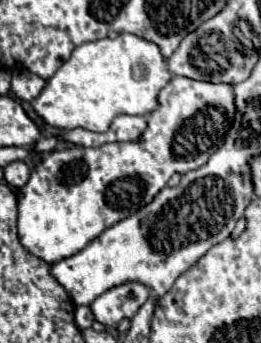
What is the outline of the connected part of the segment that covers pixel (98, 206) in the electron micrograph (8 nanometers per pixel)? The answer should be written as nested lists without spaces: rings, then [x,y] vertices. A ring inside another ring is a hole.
[[[177,77],[171,79],[159,93],[159,107],[149,113],[147,121],[149,121],[149,127],[147,131],[133,143],[107,143],[107,145],[101,145],[97,149],[85,149],[85,147],[71,147],[71,149],[63,149],[63,151],[53,151],[53,153],[47,153],[43,157],[43,161],[33,169],[31,173],[31,179],[27,181],[27,185],[23,185],[19,191],[17,191],[17,207],[19,207],[19,221],[17,221],[17,233],[19,233],[19,243],[35,257],[47,261],[47,263],[57,263],[69,255],[75,255],[77,251],[81,251],[89,241],[93,241],[95,237],[99,237],[105,229],[109,229],[111,225],[115,225],[117,221],[125,219],[127,215],[139,211],[141,207],[145,207],[169,181],[169,177],[173,173],[187,173],[189,169],[197,169],[201,167],[203,163],[207,163],[207,159],[223,145],[225,141],[225,135],[231,127],[231,121],[235,117],[235,95],[233,95],[233,87],[231,85],[215,85],[215,83],[209,83],[209,81],[195,81],[195,79],[187,79],[187,77]]]

